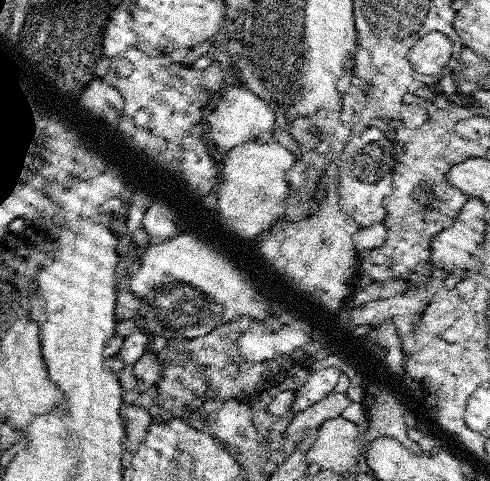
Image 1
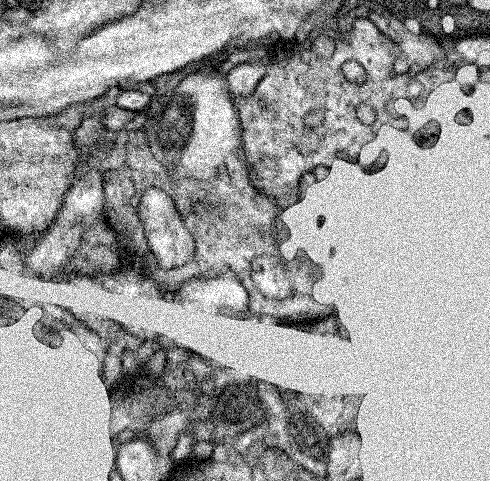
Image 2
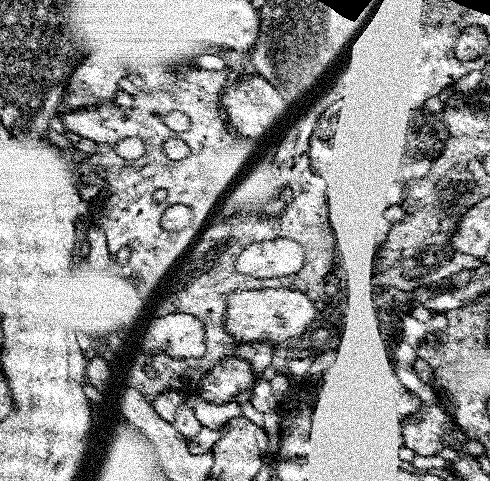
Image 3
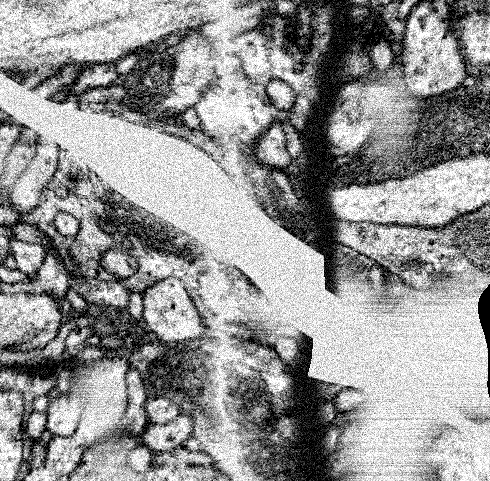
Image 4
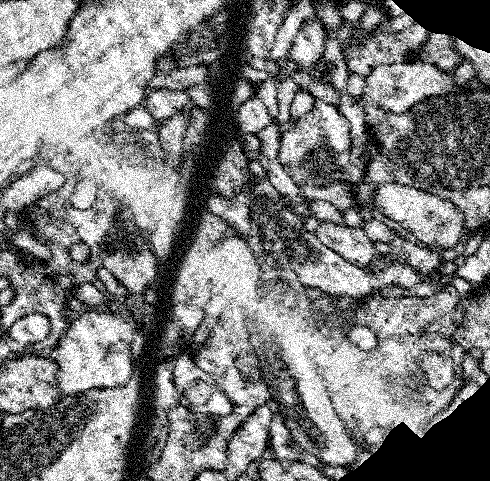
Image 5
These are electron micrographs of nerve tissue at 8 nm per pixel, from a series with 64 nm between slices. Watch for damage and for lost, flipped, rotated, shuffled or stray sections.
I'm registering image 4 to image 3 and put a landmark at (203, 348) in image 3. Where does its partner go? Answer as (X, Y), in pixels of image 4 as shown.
(115, 272)

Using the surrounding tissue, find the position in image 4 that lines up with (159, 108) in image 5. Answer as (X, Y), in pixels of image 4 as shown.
(104, 76)

